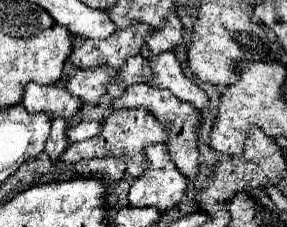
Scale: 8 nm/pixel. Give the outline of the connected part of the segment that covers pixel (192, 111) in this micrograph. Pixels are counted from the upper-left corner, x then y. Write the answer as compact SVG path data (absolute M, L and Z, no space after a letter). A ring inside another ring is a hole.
M134 84L130 86L122 98L112 100L112 108L146 108L150 110L164 126L168 124L170 128L170 140L168 140L168 150L170 156L174 160L174 164L178 166L178 170L188 178L188 180L196 180L200 174L200 150L198 150L198 124L200 124L200 110L194 104L182 102L176 96L172 96L172 92L168 90L160 90L154 88L150 84Z

